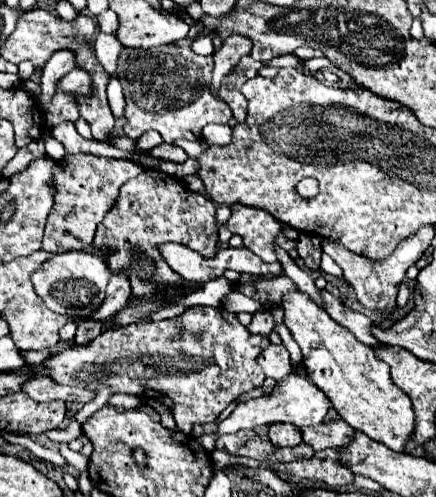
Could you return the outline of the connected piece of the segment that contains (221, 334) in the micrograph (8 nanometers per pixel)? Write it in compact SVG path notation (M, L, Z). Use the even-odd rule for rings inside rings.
M191 307L183 315L165 319L159 323L133 323L125 325L125 329L109 329L95 337L89 345L67 347L57 357L49 359L45 369L51 379L65 385L79 385L85 389L93 389L97 397L86 403L77 411L74 418L83 424L97 409L107 405L113 393L131 393L145 395L165 403L167 407L177 409L177 429L181 433L191 433L193 423L211 423L221 411L239 395L253 391L263 385L265 373L257 365L257 357L265 345L269 345L269 335L253 335L247 327L243 327L237 319L237 313L229 313L221 307Z

